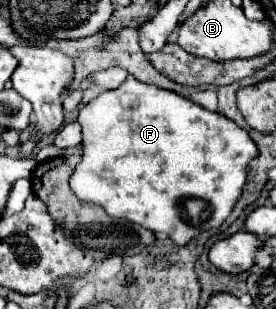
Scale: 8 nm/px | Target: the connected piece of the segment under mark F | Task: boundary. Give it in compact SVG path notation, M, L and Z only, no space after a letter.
M132 75L116 89L104 91L78 113L82 125L82 161L70 177L70 189L80 201L100 205L112 217L128 219L154 233L174 233L174 243L184 245L202 231L220 227L232 211L246 181L246 165L258 155L250 135L232 119L208 111L190 99L140 83Z

